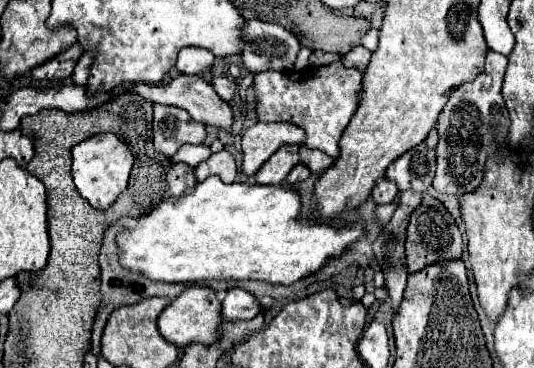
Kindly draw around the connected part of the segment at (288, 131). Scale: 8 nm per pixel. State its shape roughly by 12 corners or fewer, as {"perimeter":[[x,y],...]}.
{"perimeter":[[255,123],[243,133],[243,173],[283,145],[303,145],[293,123]]}

